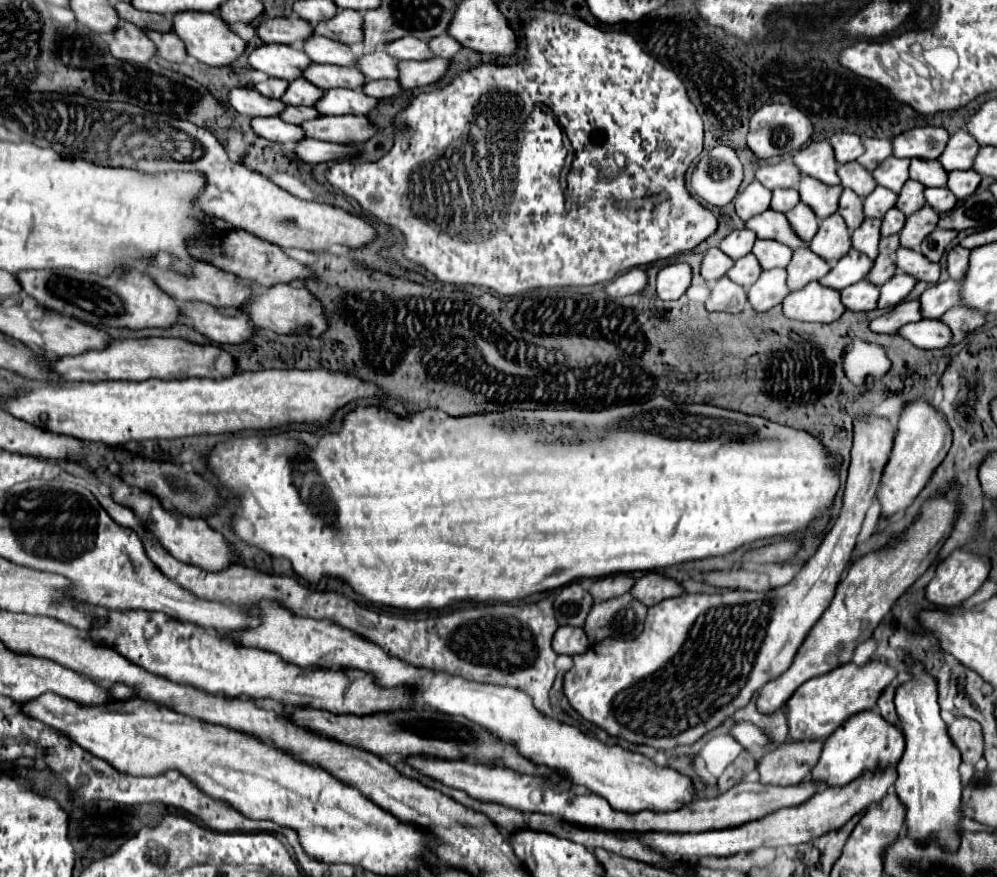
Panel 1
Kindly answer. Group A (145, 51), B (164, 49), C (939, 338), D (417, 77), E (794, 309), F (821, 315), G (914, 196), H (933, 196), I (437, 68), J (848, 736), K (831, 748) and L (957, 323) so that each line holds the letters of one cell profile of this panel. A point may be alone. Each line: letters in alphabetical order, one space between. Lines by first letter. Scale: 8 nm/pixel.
A
B
C
D I
E F
G
H
J K
L

